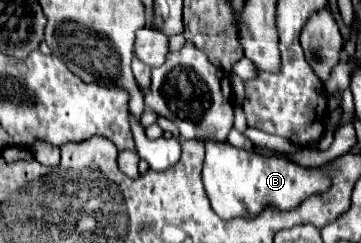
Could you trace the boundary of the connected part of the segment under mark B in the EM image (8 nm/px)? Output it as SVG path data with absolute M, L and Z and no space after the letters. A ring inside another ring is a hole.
M206 142L202 182L214 212L224 220L254 216L266 204L274 204L280 210L290 210L304 198L324 192L330 186L328 176L316 168L302 168L274 156L260 156L258 152L248 152L244 148L230 146L228 142Z

